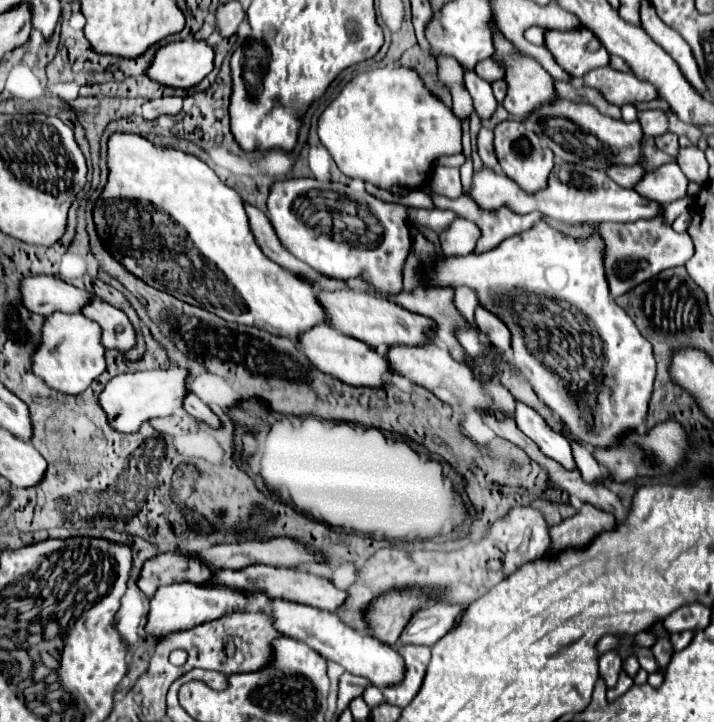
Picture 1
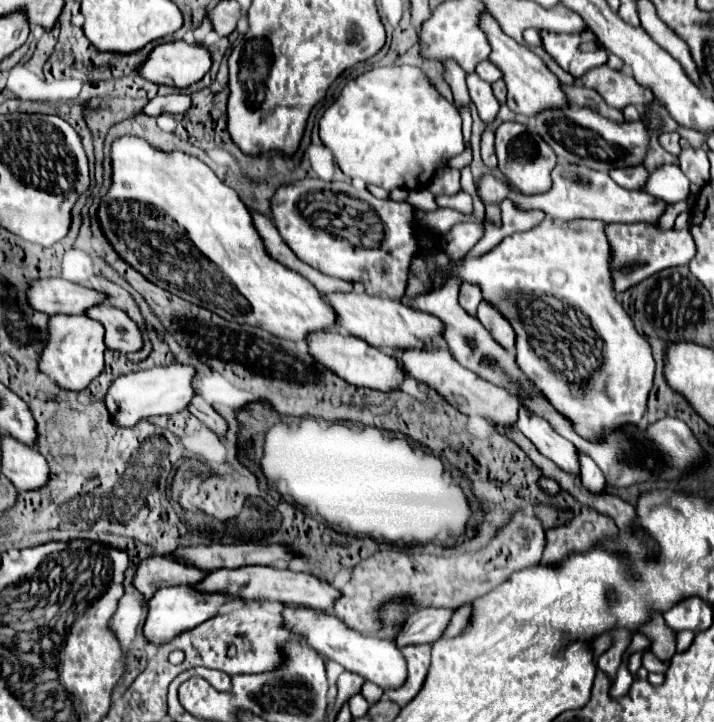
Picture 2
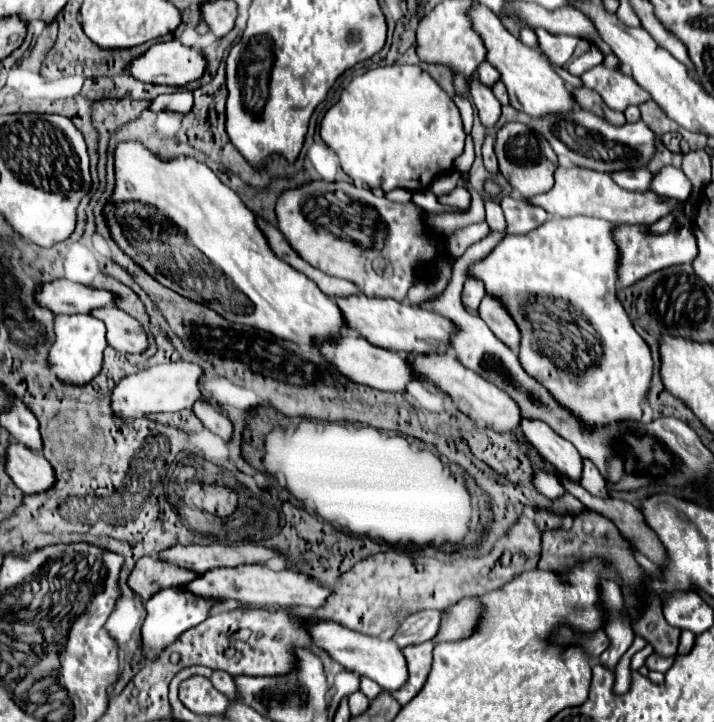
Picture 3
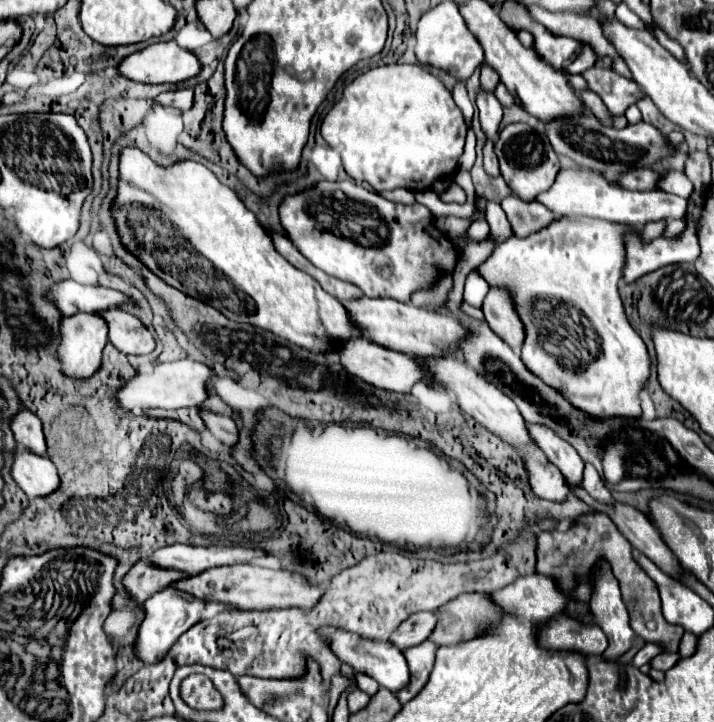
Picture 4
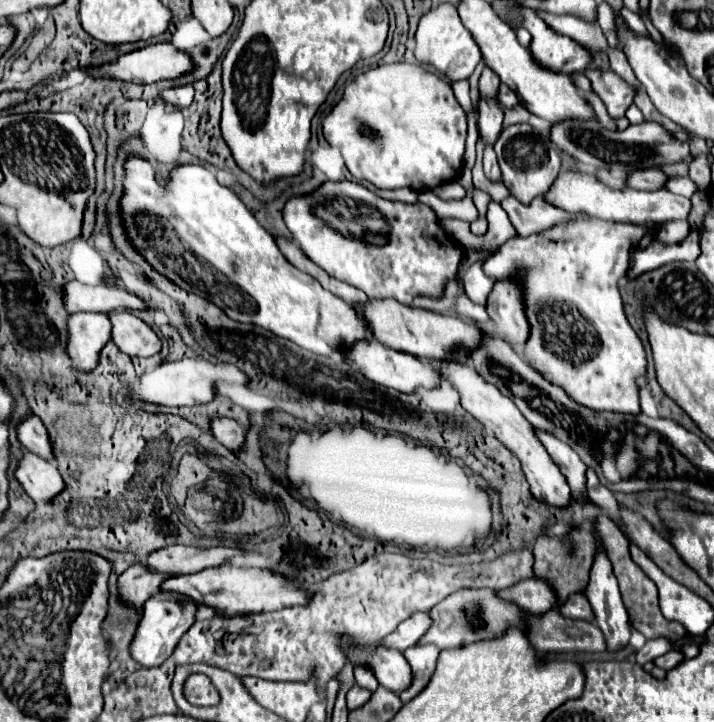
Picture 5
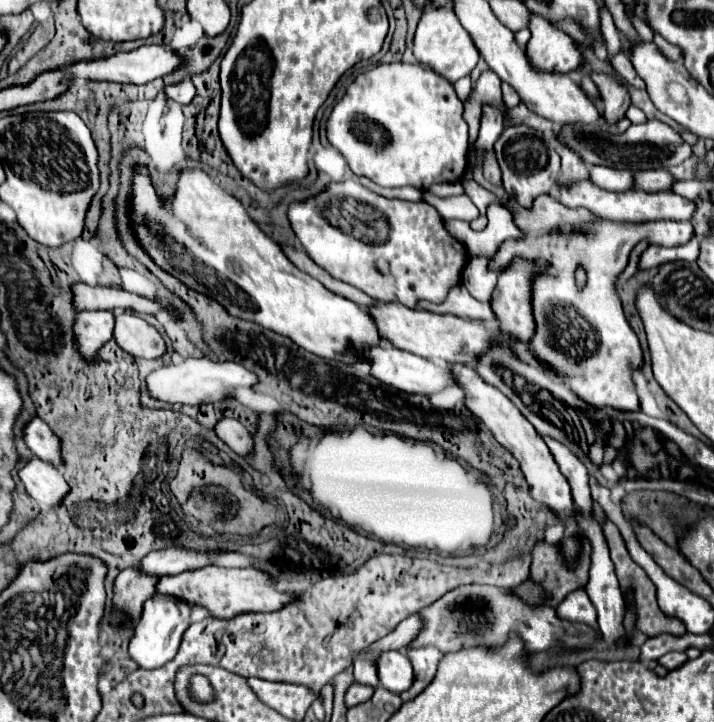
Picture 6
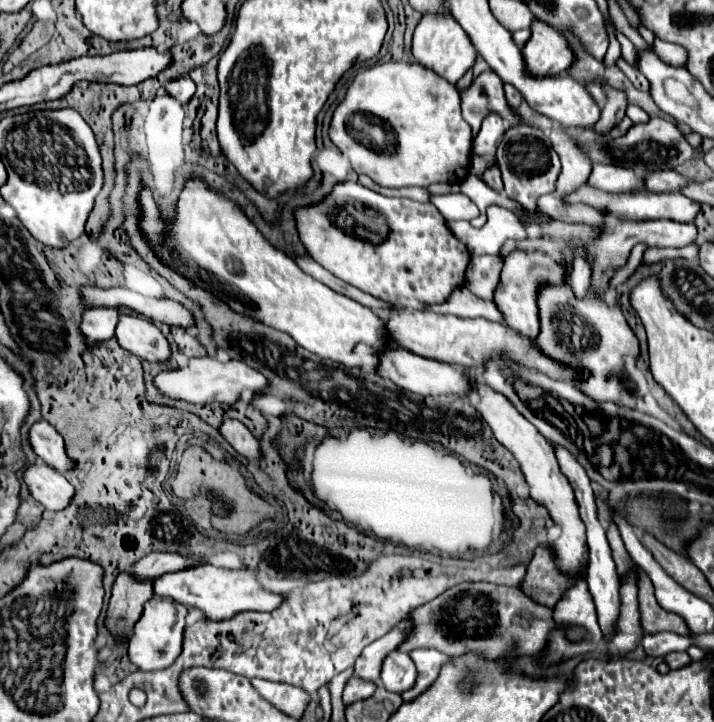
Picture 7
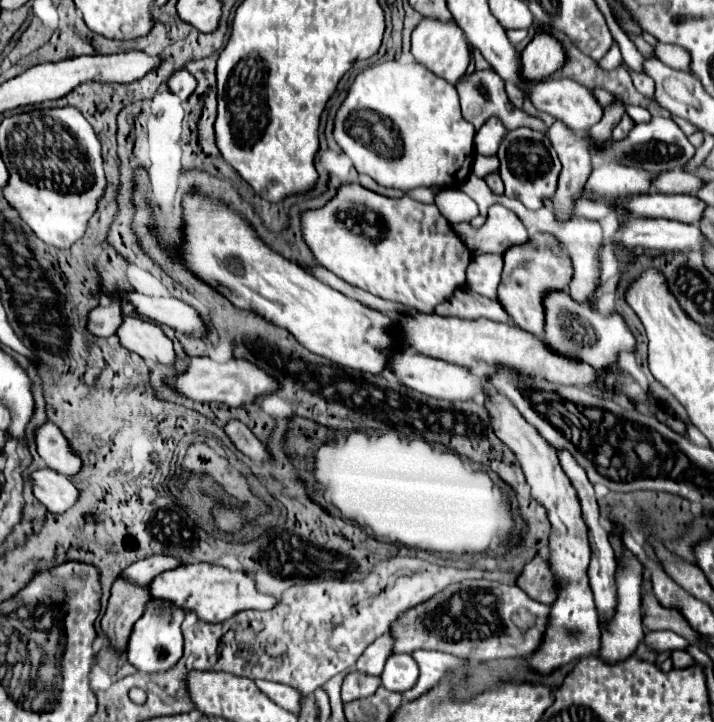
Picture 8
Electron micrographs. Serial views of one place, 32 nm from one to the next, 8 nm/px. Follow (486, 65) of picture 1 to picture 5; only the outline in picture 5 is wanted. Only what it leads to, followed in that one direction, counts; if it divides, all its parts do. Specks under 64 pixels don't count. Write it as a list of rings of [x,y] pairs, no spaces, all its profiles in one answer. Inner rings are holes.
[[[486,68],[486,76],[480,76],[480,96],[492,96],[496,98],[496,86],[500,84],[496,72]]]

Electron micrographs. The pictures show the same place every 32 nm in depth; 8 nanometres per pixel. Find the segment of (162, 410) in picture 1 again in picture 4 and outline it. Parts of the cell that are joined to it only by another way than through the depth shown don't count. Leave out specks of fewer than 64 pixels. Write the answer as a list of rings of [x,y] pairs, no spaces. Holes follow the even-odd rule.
[[[188,358],[178,360],[178,362],[168,362],[168,364],[156,364],[152,370],[138,372],[130,380],[126,380],[116,392],[116,402],[120,410],[130,412],[134,416],[142,416],[144,412],[152,408],[178,410],[178,408],[198,406],[208,398],[204,386],[210,380],[210,374],[214,372],[206,364],[200,364]]]

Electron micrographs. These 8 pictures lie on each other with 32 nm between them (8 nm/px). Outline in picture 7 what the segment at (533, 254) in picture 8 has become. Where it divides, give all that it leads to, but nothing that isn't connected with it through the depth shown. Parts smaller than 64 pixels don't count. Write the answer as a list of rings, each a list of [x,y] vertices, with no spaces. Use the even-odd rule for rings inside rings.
[[[512,252],[504,262],[500,282],[494,290],[494,304],[504,318],[504,326],[534,340],[538,336],[538,330],[540,330],[538,312],[536,312],[536,288],[548,280],[552,280],[552,282],[562,280],[562,276],[564,276],[564,268],[556,266],[550,256]]]

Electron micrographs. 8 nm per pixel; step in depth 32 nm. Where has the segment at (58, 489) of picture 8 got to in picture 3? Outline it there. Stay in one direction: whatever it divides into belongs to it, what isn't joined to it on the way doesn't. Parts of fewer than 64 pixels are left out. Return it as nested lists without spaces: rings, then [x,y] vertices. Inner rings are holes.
[[[10,440],[6,448],[6,474],[24,494],[48,490],[52,480],[56,480],[54,470],[42,452],[30,450],[14,440]]]

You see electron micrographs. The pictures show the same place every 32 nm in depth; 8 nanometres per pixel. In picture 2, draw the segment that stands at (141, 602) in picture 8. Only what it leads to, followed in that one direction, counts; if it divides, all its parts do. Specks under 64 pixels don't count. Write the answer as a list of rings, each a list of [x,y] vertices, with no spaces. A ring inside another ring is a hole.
[[[164,554],[140,562],[138,572],[134,576],[134,586],[144,594],[144,598],[150,598],[162,586],[196,584],[202,582],[206,576],[206,570],[200,570],[194,564],[184,564],[172,554]]]

